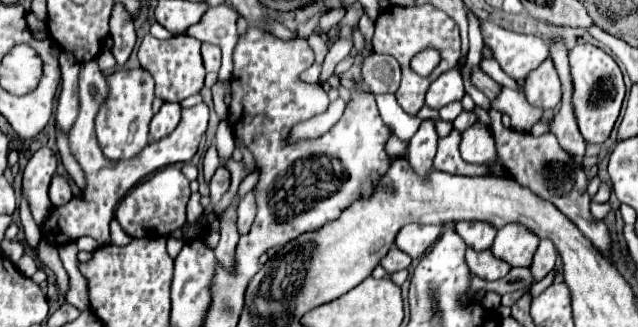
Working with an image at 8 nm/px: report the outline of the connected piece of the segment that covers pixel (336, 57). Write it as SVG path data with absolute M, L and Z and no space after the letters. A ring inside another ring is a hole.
M342 37L342 39L338 39L338 41L330 47L330 51L328 51L326 59L324 59L324 65L322 65L320 83L324 83L324 81L334 73L336 63L340 63L352 49L354 49L354 37Z

